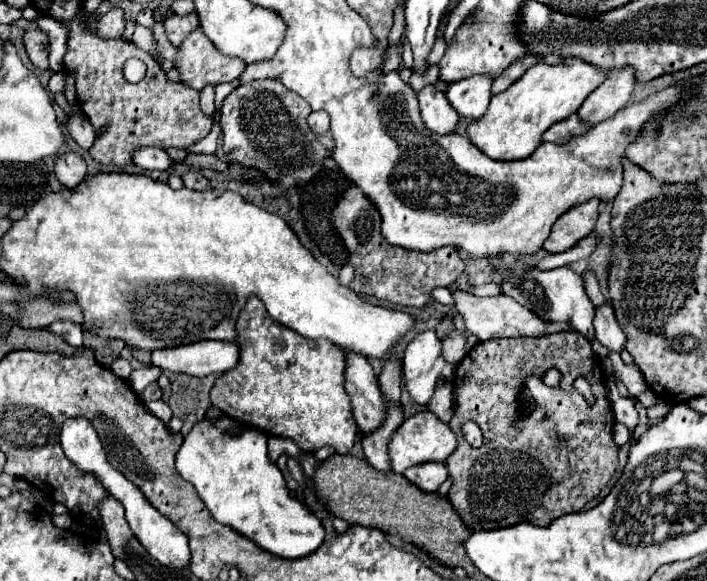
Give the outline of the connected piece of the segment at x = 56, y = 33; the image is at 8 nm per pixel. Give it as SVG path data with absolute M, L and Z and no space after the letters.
M39 16L37 20L25 20L25 18L15 20L15 26L19 26L19 28L29 28L29 24L35 24L37 30L41 30L49 36L49 66L53 72L61 72L63 54L67 48L67 28L63 28L63 24L59 24L47 16Z

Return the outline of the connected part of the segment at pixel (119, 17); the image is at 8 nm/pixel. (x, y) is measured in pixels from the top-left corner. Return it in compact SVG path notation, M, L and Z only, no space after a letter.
M121 8L109 10L97 20L97 34L101 38L121 38L125 30L125 12Z

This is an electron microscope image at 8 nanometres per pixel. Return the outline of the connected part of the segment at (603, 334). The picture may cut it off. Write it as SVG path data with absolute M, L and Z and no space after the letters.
M603 304L597 308L595 314L595 338L609 350L609 352L623 352L625 350L625 332L619 328L611 304Z

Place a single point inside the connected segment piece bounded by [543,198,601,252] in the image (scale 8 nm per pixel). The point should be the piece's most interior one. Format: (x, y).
(580, 220)

